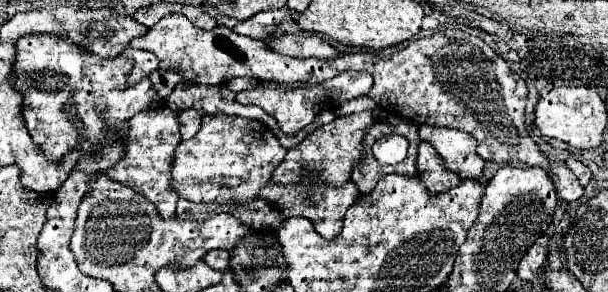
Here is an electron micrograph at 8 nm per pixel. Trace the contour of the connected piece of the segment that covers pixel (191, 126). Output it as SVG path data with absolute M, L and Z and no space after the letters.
M193 109L179 111L177 115L179 115L179 123L181 123L181 127L179 127L179 131L181 131L181 139L187 141L187 139L195 137L195 133L197 133L199 127L201 127L201 119L203 119L203 115L201 115L199 111L193 111Z

